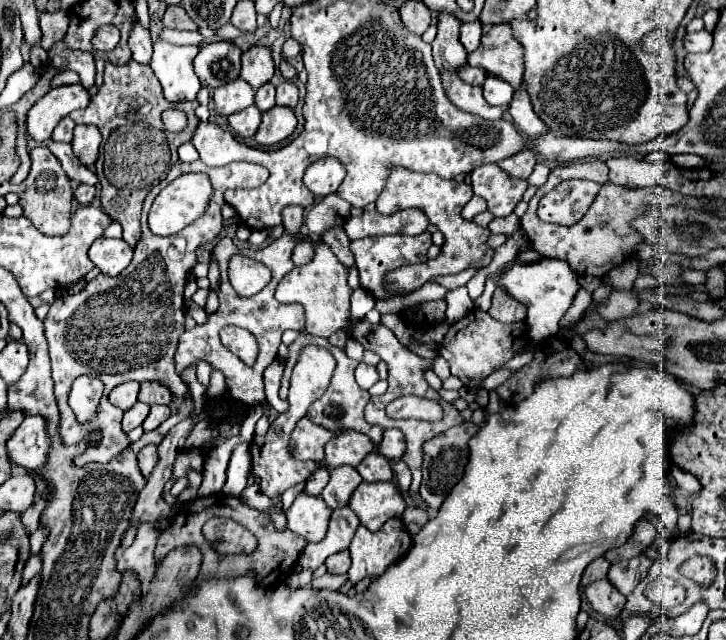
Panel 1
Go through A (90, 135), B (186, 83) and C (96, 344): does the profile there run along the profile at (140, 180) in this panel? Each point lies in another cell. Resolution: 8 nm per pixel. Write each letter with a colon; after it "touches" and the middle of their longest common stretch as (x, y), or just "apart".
A: touches (100, 135)
B: touches (162, 89)
C: touches (145, 197)

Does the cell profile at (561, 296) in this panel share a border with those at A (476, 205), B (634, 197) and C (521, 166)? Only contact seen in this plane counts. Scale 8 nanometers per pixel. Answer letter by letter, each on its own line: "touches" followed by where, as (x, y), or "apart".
A: apart
B: touches (565, 262)
C: apart

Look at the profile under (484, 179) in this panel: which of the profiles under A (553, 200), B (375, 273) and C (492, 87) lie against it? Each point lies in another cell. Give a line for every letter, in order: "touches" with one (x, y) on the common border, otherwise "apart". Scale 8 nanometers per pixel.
A: apart
B: apart
C: apart

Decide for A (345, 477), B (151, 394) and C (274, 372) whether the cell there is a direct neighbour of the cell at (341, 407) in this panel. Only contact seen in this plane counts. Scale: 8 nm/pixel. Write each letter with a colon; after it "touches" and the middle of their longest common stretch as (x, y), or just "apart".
A: apart
B: apart
C: touches (280, 383)

